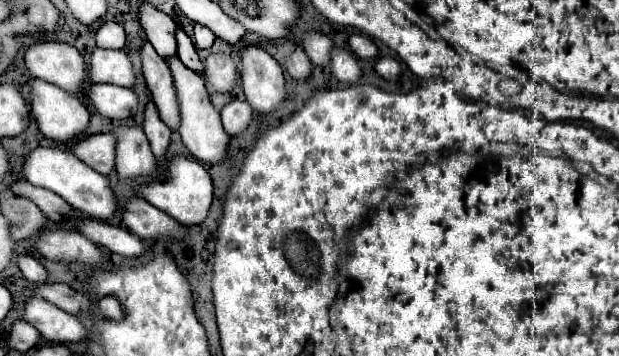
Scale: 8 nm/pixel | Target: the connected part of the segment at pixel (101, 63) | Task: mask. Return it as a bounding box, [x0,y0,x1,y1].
[88,49,134,87]

